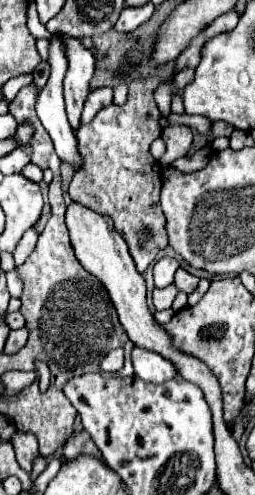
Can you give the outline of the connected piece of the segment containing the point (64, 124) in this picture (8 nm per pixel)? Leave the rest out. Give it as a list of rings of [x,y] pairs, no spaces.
[[[58,37],[50,41],[50,79],[42,93],[38,95],[36,103],[36,113],[42,123],[42,127],[48,131],[52,137],[54,149],[58,157],[66,163],[72,163],[76,169],[80,167],[80,155],[76,149],[76,135],[66,119],[66,109],[64,109],[64,93],[62,93],[62,79],[66,75],[66,55],[62,49],[62,43]]]

